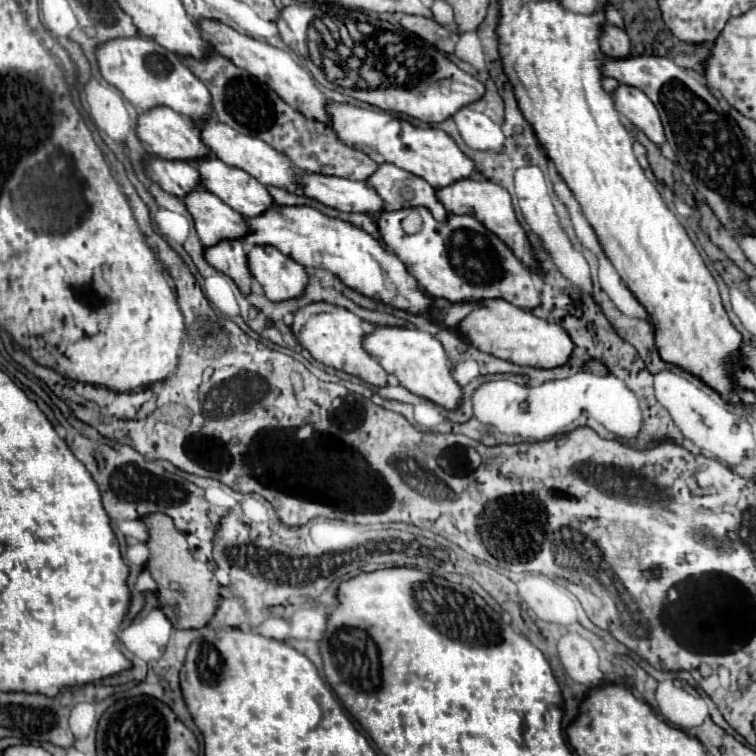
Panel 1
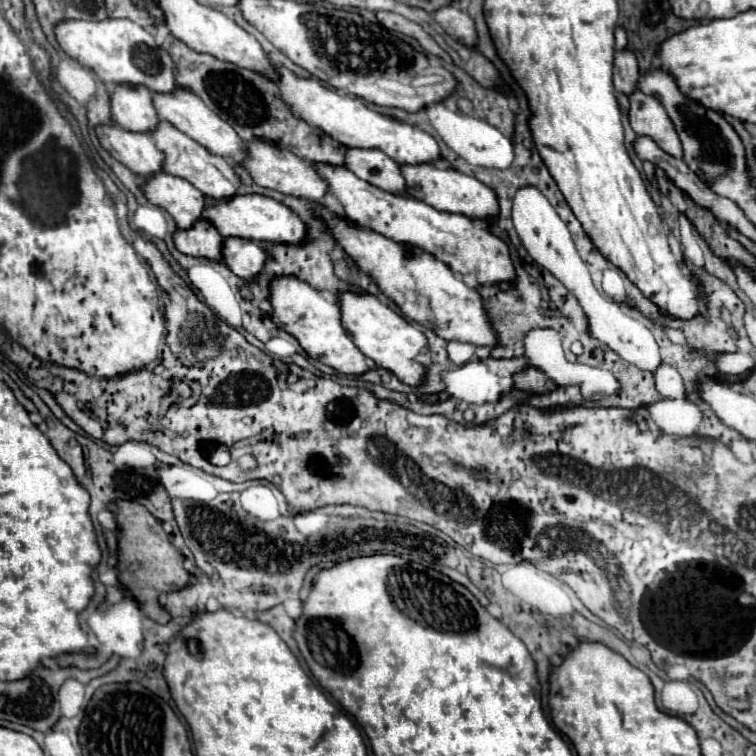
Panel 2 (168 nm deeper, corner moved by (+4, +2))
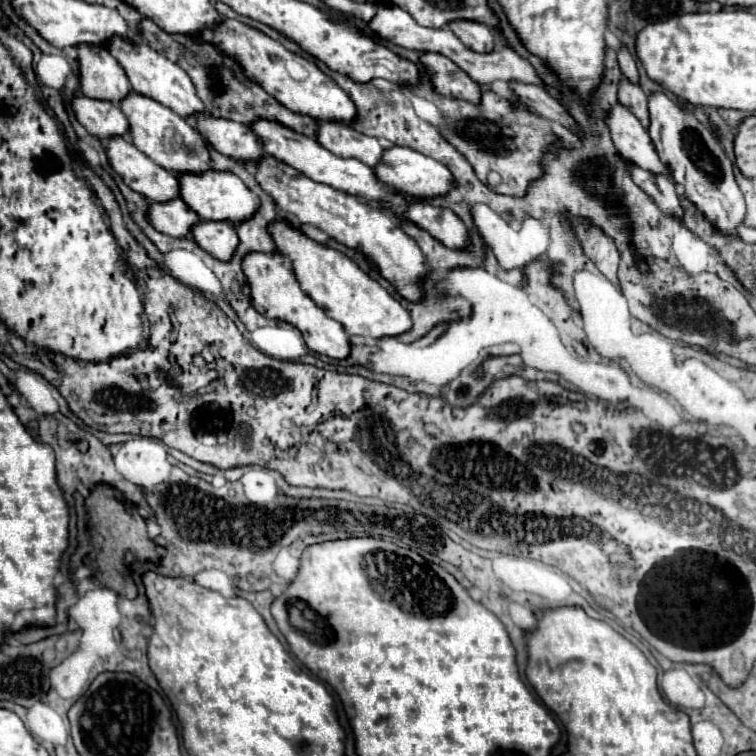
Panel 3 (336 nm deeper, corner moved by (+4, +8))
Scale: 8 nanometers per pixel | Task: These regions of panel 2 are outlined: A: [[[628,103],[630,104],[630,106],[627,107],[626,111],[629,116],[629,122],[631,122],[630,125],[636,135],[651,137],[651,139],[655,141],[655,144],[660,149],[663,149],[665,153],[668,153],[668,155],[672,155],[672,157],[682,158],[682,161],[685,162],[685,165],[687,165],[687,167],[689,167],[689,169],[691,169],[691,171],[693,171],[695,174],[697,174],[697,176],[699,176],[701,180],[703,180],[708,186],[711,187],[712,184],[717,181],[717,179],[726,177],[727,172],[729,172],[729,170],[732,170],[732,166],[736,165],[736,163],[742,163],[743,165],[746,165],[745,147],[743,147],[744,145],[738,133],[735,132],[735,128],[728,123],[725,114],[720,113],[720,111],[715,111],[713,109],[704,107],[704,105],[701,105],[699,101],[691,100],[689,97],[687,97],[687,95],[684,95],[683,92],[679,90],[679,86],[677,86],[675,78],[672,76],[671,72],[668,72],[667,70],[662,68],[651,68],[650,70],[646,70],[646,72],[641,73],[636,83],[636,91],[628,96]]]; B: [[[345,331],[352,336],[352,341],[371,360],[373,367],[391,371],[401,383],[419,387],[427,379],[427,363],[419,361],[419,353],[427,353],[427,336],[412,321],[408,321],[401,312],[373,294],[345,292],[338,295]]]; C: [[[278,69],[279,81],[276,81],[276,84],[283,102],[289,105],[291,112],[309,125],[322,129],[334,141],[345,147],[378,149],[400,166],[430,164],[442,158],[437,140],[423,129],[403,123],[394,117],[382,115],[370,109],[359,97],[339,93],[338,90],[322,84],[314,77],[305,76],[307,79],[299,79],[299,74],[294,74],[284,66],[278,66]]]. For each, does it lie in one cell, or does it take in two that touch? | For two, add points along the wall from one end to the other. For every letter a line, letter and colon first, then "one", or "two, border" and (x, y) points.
A: two, border (636, 90), (650, 94), (658, 100), (672, 122), (680, 141), (682, 157)
B: one
C: one

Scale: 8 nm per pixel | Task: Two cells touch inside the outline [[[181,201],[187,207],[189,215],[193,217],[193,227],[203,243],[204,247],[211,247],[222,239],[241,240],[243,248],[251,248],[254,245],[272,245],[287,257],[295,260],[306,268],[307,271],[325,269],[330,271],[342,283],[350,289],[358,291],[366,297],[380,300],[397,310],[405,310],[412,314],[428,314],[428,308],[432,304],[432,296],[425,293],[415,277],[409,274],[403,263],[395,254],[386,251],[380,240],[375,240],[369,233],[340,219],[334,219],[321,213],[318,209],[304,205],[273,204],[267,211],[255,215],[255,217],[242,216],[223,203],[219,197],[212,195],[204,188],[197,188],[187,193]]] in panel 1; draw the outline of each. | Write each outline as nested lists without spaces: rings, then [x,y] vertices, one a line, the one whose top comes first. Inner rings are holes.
[[[204,188],[187,193],[181,201],[193,217],[193,227],[204,247],[222,239],[238,239],[251,234],[243,216]]]
[[[273,204],[267,211],[255,215],[255,217],[243,216],[247,227],[251,228],[251,234],[241,238],[243,248],[251,248],[254,245],[272,245],[287,257],[295,260],[306,268],[307,271],[325,269],[330,271],[342,283],[350,289],[358,291],[366,297],[380,300],[397,310],[405,310],[412,314],[428,314],[428,308],[432,304],[432,296],[425,293],[415,277],[409,274],[403,263],[395,254],[386,251],[380,240],[375,240],[369,233],[340,219],[334,219],[321,213],[318,209],[304,205]]]

